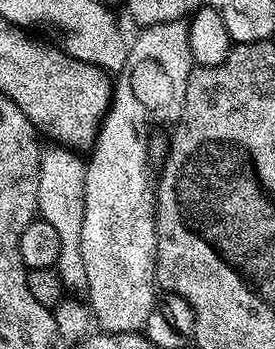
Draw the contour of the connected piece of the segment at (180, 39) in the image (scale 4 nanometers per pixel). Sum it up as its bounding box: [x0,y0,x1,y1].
[81,19,194,332]

